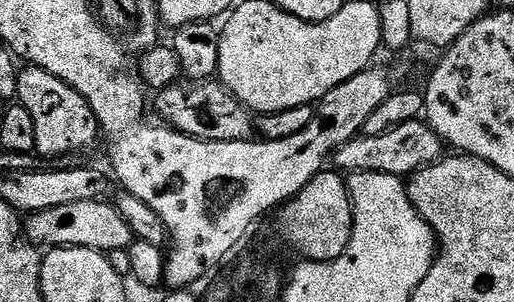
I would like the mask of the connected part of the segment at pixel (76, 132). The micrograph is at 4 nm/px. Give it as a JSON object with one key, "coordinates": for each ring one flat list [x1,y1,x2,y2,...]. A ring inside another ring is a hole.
{"coordinates":[[29,65,18,70,16,102,25,107,27,113,31,113,31,121,35,121,38,156,57,159,60,155,73,155,99,139,97,118,88,101,75,89,71,89,71,85,59,81,59,77,43,69]]}

